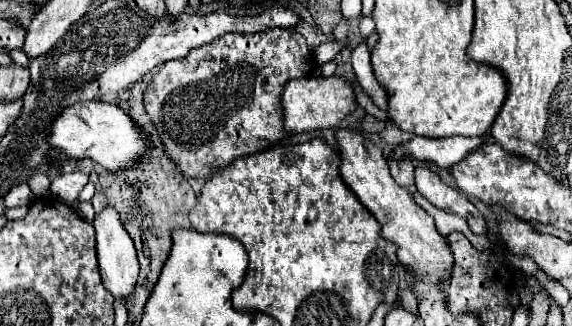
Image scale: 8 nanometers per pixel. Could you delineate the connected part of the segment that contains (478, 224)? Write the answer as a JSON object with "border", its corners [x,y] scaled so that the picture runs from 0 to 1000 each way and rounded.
{"border":[[[731,509],[724,521],[724,558],[731,589],[738,589],[741,607],[755,620],[762,638],[773,638],[815,669],[829,718],[850,718],[850,669],[843,663],[843,650],[808,589],[783,571],[762,528],[755,528],[752,515]]]}

